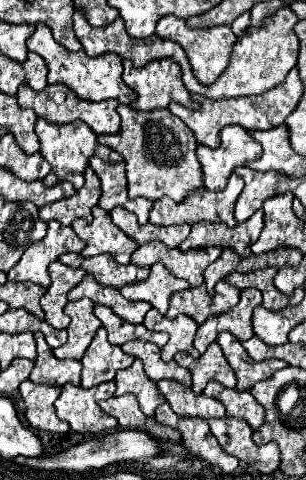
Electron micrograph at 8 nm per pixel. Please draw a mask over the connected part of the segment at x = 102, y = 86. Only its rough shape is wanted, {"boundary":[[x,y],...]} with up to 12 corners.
{"boundary":[[38,25],[28,49],[48,65],[48,83],[68,85],[80,99],[118,99],[136,93],[122,81],[114,53],[88,57],[58,45]]}

